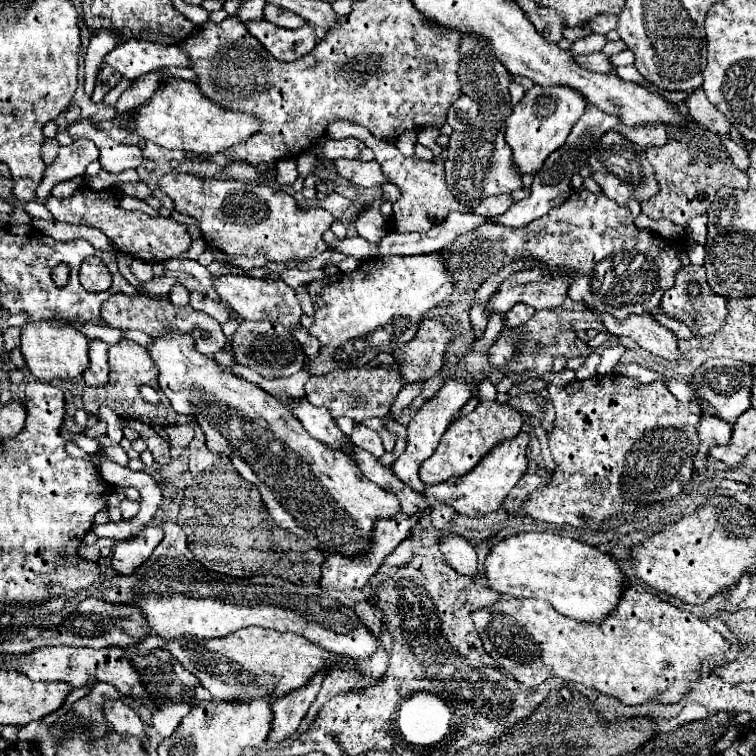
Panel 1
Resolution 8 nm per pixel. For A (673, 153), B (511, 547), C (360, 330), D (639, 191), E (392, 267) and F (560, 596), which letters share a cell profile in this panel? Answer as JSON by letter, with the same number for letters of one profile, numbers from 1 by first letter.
{"A":1,"B":2,"C":3,"D":4,"E":3,"F":2}

